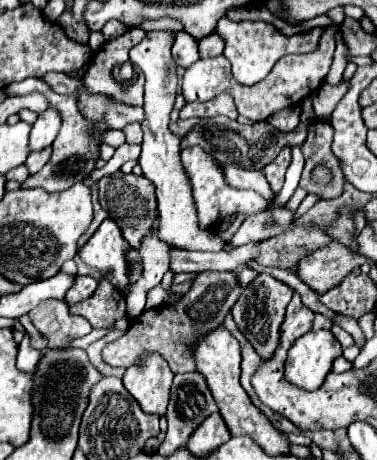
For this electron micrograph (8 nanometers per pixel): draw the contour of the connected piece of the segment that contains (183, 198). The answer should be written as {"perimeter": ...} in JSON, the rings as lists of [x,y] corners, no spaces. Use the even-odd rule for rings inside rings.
{"perimeter":[[[148,31],[146,37],[130,51],[130,61],[138,65],[146,77],[144,85],[144,111],[146,119],[142,123],[144,131],[144,143],[140,153],[140,167],[142,175],[150,179],[156,185],[156,199],[158,199],[158,213],[160,213],[160,225],[158,235],[164,243],[178,249],[190,249],[190,251],[220,251],[224,247],[224,241],[214,231],[202,231],[198,227],[198,215],[196,205],[192,199],[192,185],[184,171],[184,165],[180,161],[180,143],[182,139],[168,129],[170,113],[176,99],[178,89],[178,75],[176,75],[176,61],[172,61],[172,43],[174,43],[174,31]]]}

